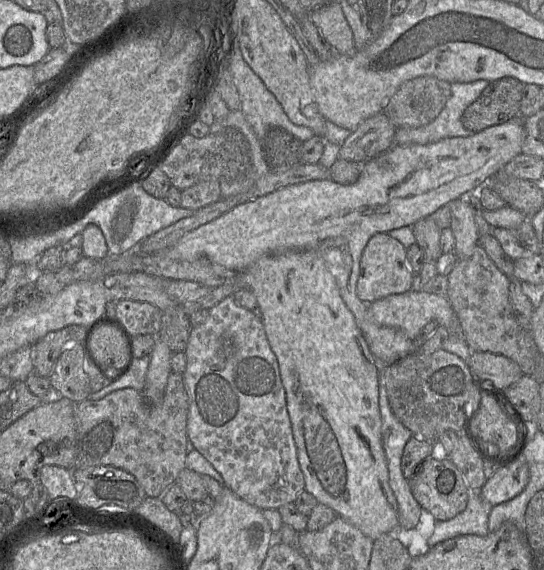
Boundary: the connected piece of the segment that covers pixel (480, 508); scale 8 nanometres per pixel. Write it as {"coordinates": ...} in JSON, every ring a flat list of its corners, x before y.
{"coordinates":[[470,489,464,511,452,519,436,522,427,541,429,548,461,535,486,536,489,533,488,519,492,508,493,505,481,496,480,489]]}

